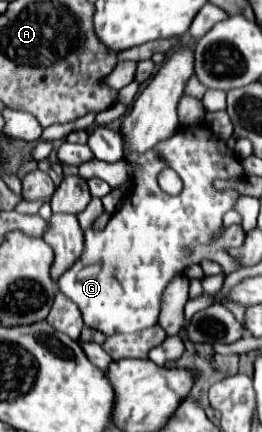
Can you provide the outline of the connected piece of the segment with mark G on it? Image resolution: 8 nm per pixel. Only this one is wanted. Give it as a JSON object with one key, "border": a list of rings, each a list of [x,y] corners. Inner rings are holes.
{"border":[[[196,123],[188,127],[180,127],[170,139],[158,143],[150,151],[138,155],[130,149],[126,143],[124,153],[126,159],[134,165],[138,165],[134,173],[134,191],[124,199],[124,205],[120,211],[112,215],[108,225],[104,229],[86,229],[84,237],[84,251],[80,259],[58,279],[58,289],[64,293],[72,303],[78,305],[84,325],[108,335],[114,333],[136,333],[148,327],[158,325],[158,315],[162,307],[162,293],[172,283],[174,277],[182,275],[184,269],[192,263],[200,263],[204,259],[216,261],[222,265],[224,275],[238,269],[238,263],[228,255],[230,247],[240,247],[244,241],[244,229],[242,227],[228,227],[222,229],[222,217],[230,209],[234,209],[240,193],[236,189],[218,191],[214,187],[216,179],[224,181],[244,181],[244,167],[236,155],[226,155],[218,147],[218,137],[212,133],[212,129],[206,123]],[[164,167],[176,169],[176,173],[182,177],[184,187],[178,195],[166,195],[158,187],[158,173]],[[214,233],[220,233],[218,241],[210,241]],[[184,247],[192,247],[192,253],[186,255]]]}

